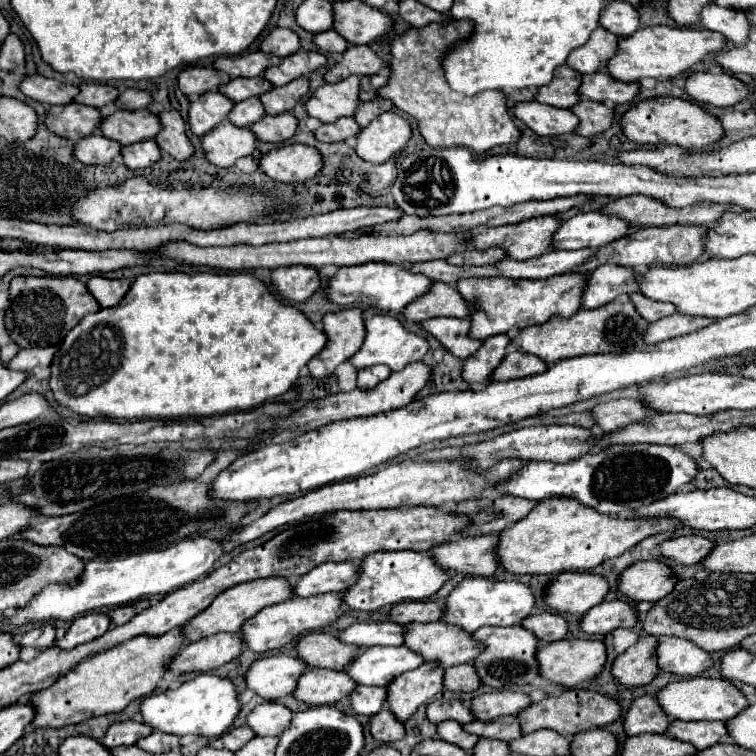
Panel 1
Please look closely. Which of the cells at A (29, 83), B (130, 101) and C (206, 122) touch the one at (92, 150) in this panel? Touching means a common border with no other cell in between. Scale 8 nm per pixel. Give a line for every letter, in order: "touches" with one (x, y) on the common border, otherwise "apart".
A: apart
B: apart
C: apart

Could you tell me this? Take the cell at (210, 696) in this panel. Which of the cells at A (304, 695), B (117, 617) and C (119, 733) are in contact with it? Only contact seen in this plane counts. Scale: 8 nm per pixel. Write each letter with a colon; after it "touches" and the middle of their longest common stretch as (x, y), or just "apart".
A: apart
B: apart
C: touches (145, 724)

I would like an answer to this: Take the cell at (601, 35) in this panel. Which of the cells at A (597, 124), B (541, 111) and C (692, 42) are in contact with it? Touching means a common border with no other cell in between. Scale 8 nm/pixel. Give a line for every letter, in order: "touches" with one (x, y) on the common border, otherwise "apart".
A: apart
B: apart
C: touches (613, 54)

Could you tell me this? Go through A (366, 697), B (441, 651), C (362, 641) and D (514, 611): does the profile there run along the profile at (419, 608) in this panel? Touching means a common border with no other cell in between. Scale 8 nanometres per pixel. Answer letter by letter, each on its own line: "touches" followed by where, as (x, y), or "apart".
A: apart
B: touches (421, 622)
C: touches (395, 622)
D: touches (441, 612)

